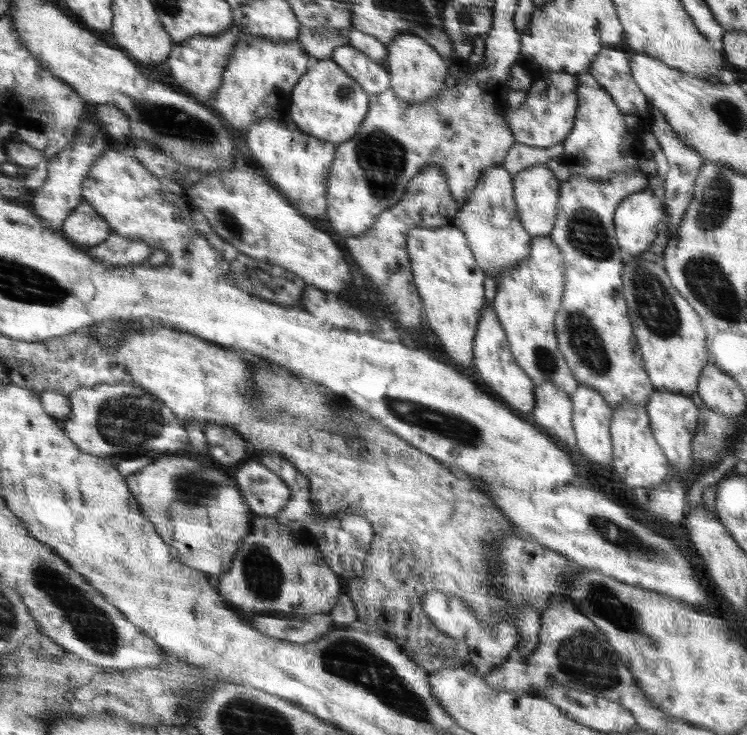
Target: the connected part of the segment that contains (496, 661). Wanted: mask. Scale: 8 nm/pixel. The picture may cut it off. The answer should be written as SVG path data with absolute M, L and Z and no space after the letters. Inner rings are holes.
M428 591L428 594L423 596L423 600L424 608L428 608L428 616L432 616L432 620L436 620L436 628L468 645L470 660L472 660L470 663L474 666L476 674L480 676L504 663L508 659L510 651L518 645L518 632L513 625L509 623L501 623L492 627L484 625L474 616L474 608L464 598L460 598L457 592Z

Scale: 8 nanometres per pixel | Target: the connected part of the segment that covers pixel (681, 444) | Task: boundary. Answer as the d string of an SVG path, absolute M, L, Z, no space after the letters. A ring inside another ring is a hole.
M655 389L648 404L646 405L648 417L651 418L651 428L654 430L655 439L663 447L674 471L674 477L681 478L687 486L691 481L687 477L680 477L680 474L686 474L692 466L692 457L695 455L693 442L696 436L696 404L692 398L682 393L672 392L668 389Z

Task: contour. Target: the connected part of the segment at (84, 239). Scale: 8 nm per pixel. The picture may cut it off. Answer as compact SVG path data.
M88 200L68 217L62 231L76 245L87 249L102 244L114 234L108 219Z

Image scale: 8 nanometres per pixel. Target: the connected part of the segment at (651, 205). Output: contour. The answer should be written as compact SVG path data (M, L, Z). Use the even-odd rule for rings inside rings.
M650 188L628 196L615 211L619 247L633 256L650 250L665 216L661 196Z

